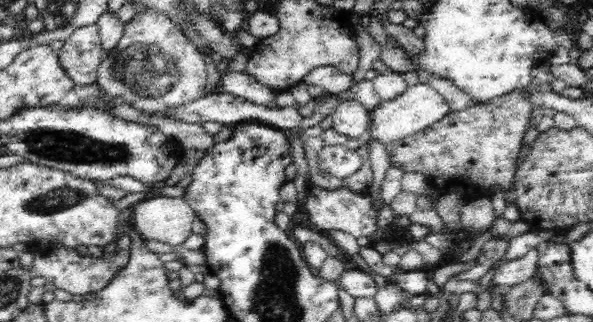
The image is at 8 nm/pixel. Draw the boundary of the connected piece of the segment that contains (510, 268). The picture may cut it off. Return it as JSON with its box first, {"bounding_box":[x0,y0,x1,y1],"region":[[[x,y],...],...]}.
{"bounding_box":[491,249,538,287],"region":[[[530,249],[524,256],[500,265],[491,280],[496,285],[511,287],[515,284],[534,279],[538,277],[537,260],[537,249]]]}

